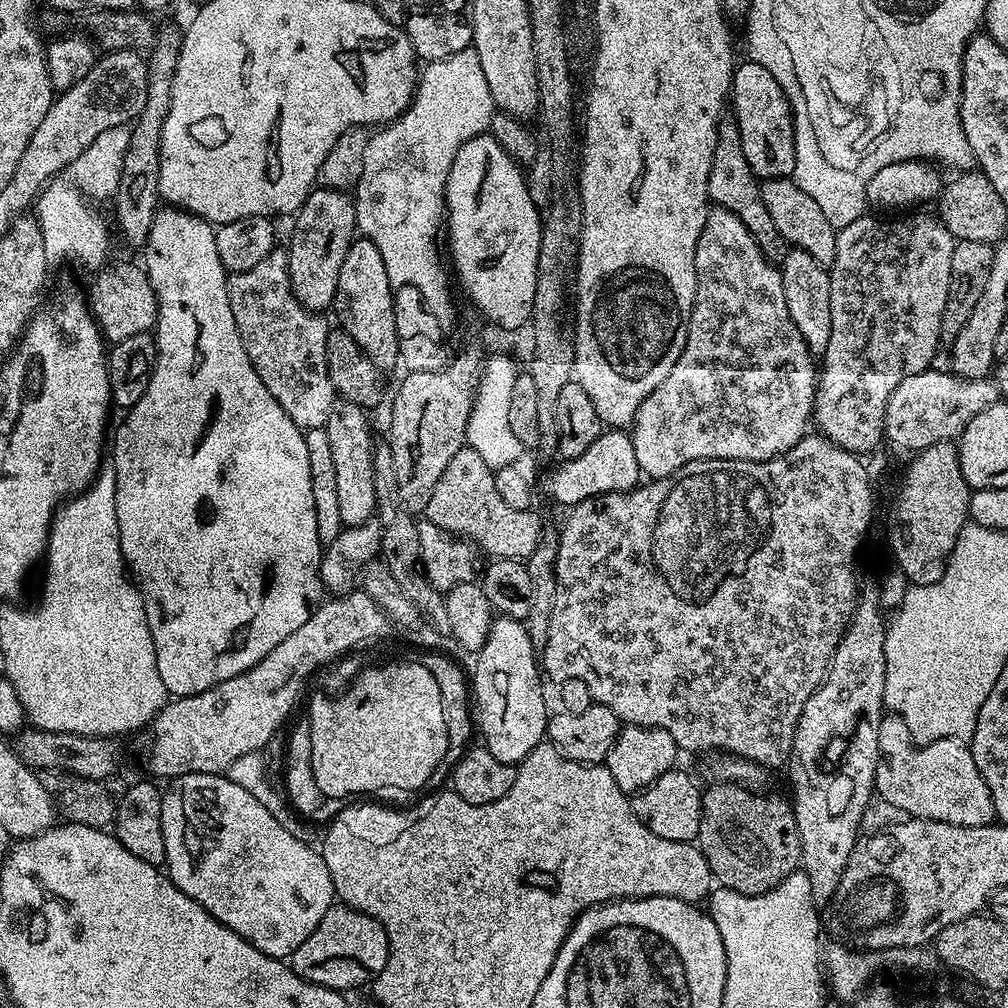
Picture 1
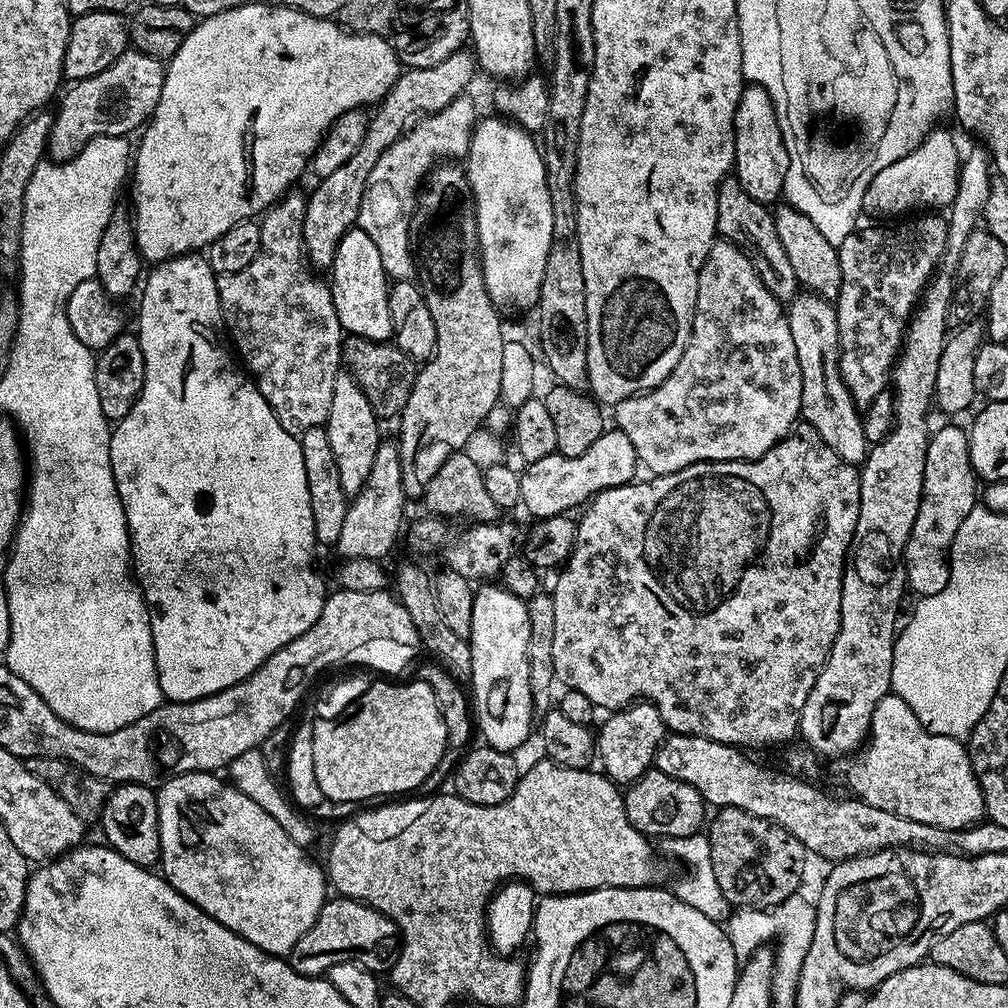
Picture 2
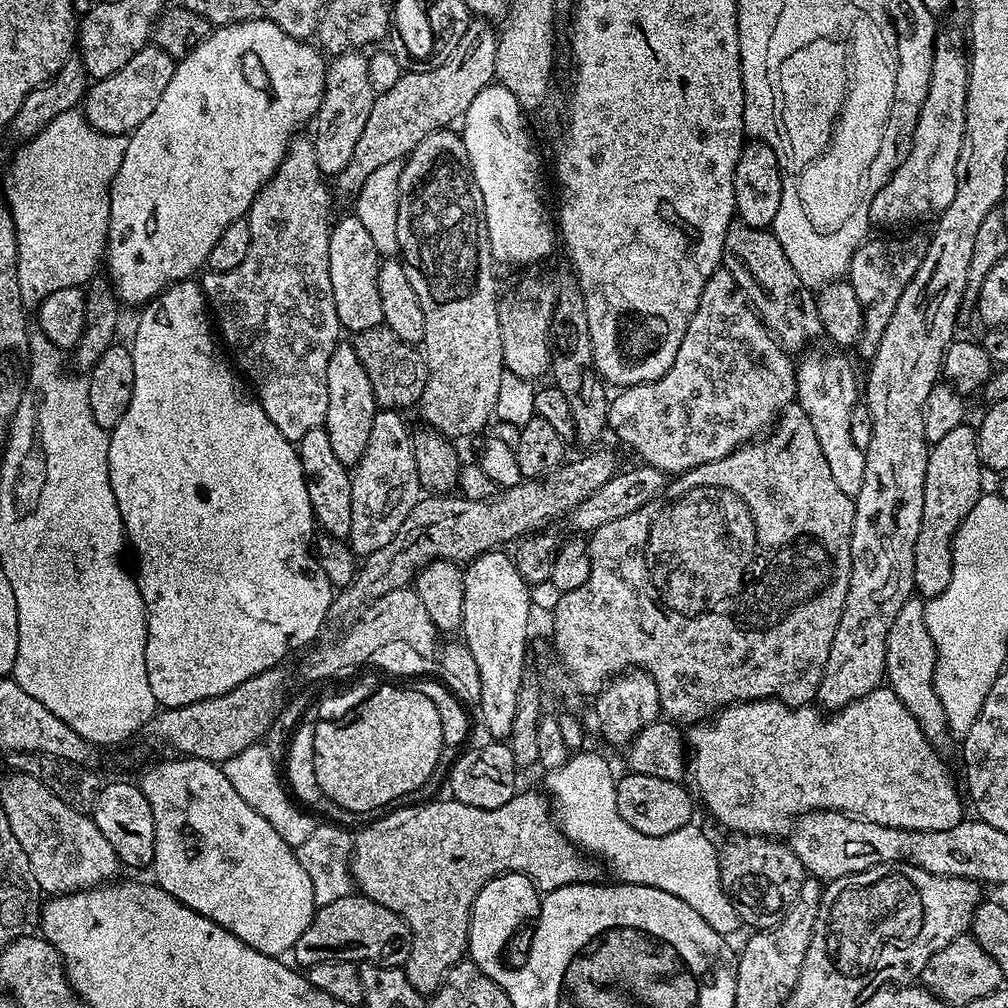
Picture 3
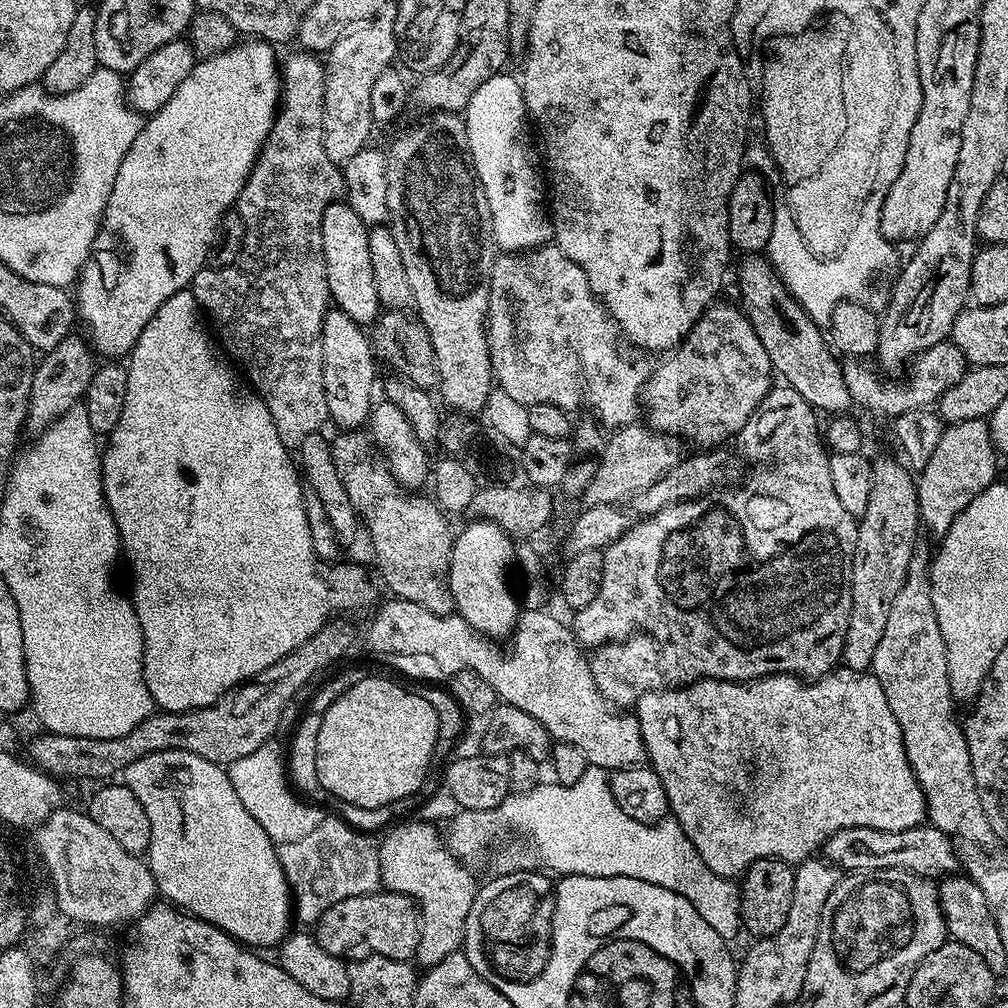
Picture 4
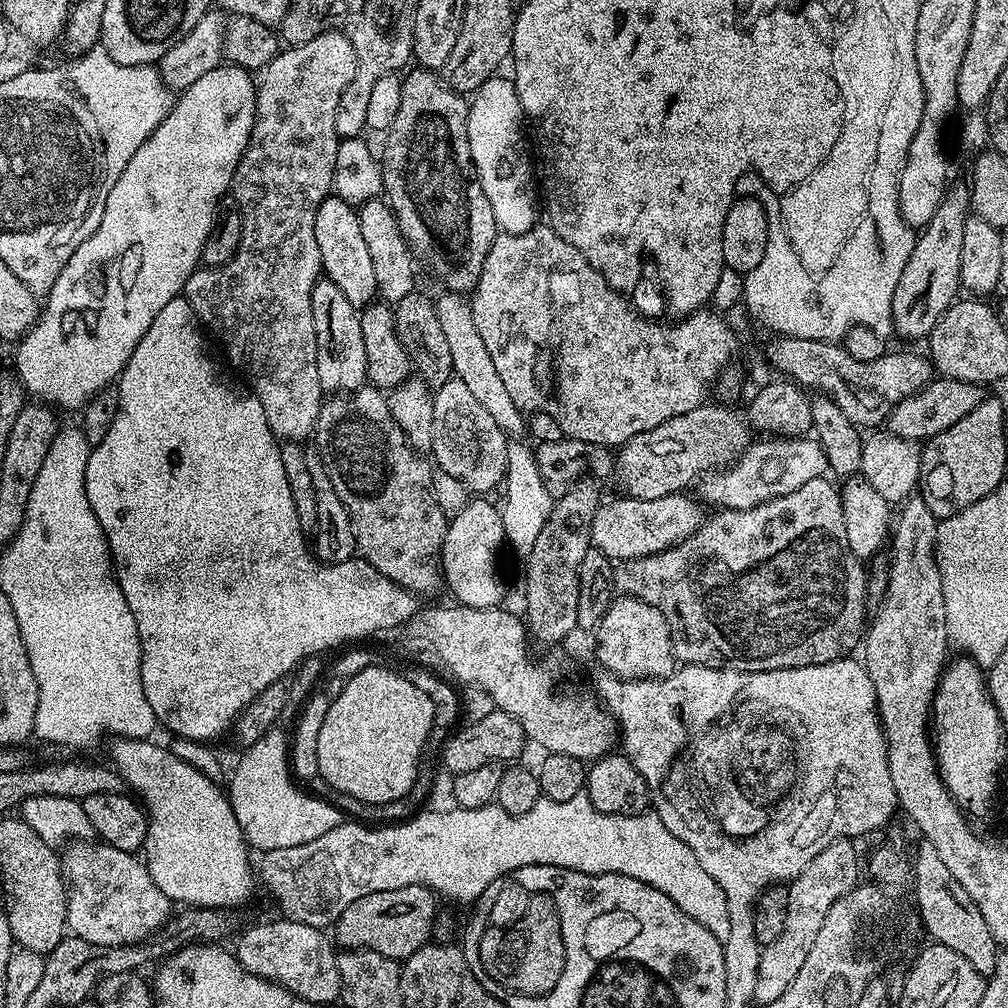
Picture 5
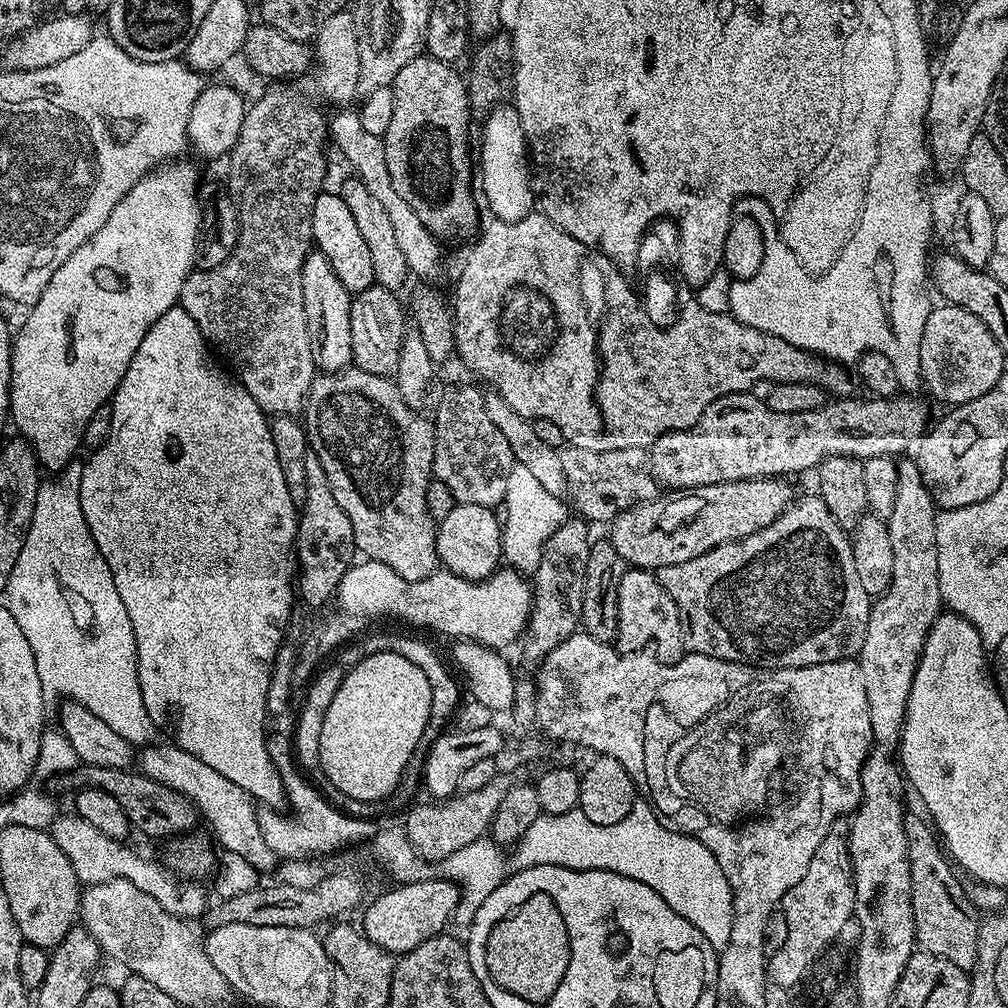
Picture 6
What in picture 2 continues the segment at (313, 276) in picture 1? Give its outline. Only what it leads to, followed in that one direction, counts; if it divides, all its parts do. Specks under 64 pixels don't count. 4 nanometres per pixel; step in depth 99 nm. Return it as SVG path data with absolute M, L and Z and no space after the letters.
M468 50L450 54L446 62L438 62L438 66L433 68L410 68L401 71L392 89L375 105L368 121L366 138L362 138L362 146L354 150L354 158L349 158L343 166L338 166L338 170L319 177L320 185L312 193L307 193L308 205L304 215L302 238L305 257L313 269L331 269L338 242L342 242L342 238L356 224L358 210L362 206L362 194L366 190L366 182L370 178L370 170L374 168L374 162L378 162L386 149L404 135L413 123L411 120L419 112L435 114L450 106L450 102L454 102L459 96L465 95L469 91L468 83L471 82L472 75L477 75L477 72L476 57Z

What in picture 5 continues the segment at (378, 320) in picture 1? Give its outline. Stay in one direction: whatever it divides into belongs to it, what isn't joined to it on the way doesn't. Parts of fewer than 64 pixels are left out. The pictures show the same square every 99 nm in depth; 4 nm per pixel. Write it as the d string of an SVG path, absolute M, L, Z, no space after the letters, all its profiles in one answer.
M330 194L318 206L314 218L314 238L318 238L318 254L323 275L358 310L363 310L377 299L378 293L374 282L374 266L362 239L362 226L358 226L358 211L342 198Z

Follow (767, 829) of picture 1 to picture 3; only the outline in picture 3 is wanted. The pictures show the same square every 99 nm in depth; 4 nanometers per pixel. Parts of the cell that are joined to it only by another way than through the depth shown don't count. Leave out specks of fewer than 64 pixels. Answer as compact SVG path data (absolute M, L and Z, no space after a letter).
M736 834L719 849L722 889L749 929L773 928L794 906L806 873L798 854L783 839Z

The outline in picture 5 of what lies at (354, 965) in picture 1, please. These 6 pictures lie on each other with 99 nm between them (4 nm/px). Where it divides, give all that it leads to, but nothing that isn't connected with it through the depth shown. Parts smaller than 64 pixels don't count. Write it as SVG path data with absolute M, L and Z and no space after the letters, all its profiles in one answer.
M422 884L402 886L398 890L382 890L378 894L366 894L351 903L337 918L334 923L335 943L344 950L365 948L391 960L403 962L423 944L429 943L438 919L436 900L438 901L437 893Z

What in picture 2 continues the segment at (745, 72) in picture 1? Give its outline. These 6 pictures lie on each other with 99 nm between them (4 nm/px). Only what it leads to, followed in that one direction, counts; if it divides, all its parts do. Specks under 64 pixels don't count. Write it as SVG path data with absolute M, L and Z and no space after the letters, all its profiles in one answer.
M749 83L740 93L740 101L734 114L736 181L742 186L742 190L746 190L746 194L750 194L750 198L765 206L772 206L781 199L786 182L786 170L789 167L790 154L786 150L786 142L770 94L760 84Z

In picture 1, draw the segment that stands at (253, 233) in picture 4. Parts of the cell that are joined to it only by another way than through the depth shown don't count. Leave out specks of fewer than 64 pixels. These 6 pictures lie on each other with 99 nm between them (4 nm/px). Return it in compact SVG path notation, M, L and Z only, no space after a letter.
M273 250L254 266L254 270L234 272L228 278L230 310L234 310L234 326L238 326L238 338L246 346L246 354L258 370L258 378L266 382L266 390L274 394L274 402L290 414L301 430L309 427L308 396L316 392L316 364L326 362L326 342L330 325L319 312L303 308L294 298L288 273L288 254Z

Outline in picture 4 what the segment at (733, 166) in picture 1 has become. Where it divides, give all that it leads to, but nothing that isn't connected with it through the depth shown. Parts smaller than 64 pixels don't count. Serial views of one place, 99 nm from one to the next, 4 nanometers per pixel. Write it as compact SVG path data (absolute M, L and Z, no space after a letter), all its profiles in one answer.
M748 254L741 260L744 260L740 264L742 308L754 326L754 334L758 334L758 342L762 342L766 354L770 354L775 375L784 376L783 383L798 390L798 394L821 413L847 413L854 403L844 381L844 369L821 325L815 324L810 314L806 314L804 307L792 297L768 259L760 254Z

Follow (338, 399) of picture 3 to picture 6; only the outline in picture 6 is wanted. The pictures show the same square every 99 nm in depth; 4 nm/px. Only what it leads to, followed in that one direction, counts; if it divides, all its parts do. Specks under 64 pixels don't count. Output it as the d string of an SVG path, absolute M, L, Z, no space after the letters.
M318 250L308 253L302 266L302 306L306 310L306 330L310 334L310 350L321 373L341 372L352 364L350 342L350 306L353 293L338 282L334 266Z

